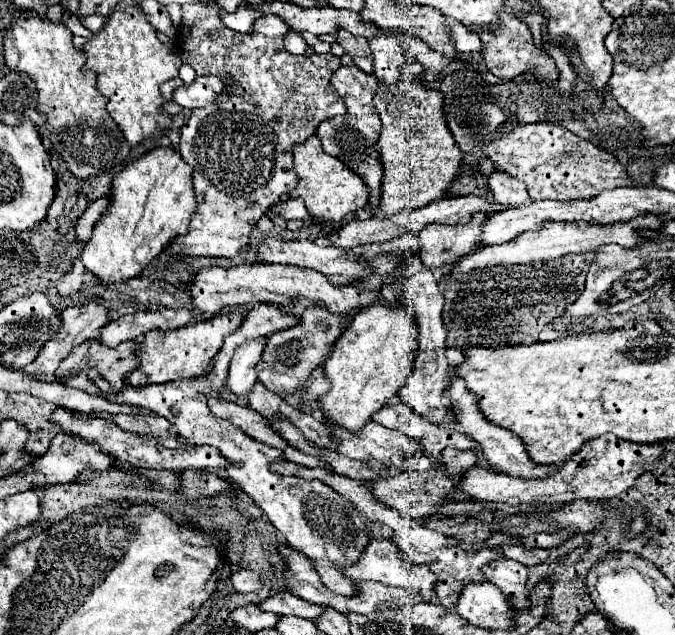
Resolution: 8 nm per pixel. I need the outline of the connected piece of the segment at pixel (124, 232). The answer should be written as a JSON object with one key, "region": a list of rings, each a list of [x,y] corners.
{"region":[[[156,146],[114,174],[110,206],[100,214],[92,238],[82,250],[82,262],[104,284],[126,282],[138,276],[178,234],[188,230],[194,212],[192,168],[188,168],[178,150]]]}

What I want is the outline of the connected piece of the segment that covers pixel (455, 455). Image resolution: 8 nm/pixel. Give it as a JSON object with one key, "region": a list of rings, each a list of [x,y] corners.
{"region":[[[446,448],[444,450],[444,466],[448,472],[448,478],[452,482],[458,482],[470,468],[478,466],[478,458],[470,450],[458,450],[458,448]]]}

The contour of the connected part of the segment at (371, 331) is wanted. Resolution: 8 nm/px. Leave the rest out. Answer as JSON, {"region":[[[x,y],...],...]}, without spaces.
{"region":[[[376,302],[352,316],[344,334],[336,340],[332,354],[324,362],[332,390],[320,400],[320,410],[338,426],[360,430],[376,410],[380,410],[406,382],[418,352],[418,322],[414,310],[404,302],[384,306]]]}

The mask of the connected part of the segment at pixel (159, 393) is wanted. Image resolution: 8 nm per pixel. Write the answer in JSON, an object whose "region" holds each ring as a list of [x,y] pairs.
{"region":[[[256,304],[240,324],[236,332],[224,338],[222,350],[214,358],[214,368],[210,370],[208,376],[198,378],[198,380],[176,380],[176,382],[162,382],[156,386],[124,386],[120,392],[114,392],[112,386],[96,372],[88,370],[88,380],[94,382],[98,388],[98,394],[110,402],[118,404],[130,404],[138,408],[146,408],[154,412],[156,416],[162,416],[170,422],[170,434],[176,436],[180,442],[186,444],[196,444],[204,446],[210,444],[218,448],[232,464],[226,468],[228,478],[234,480],[268,516],[272,526],[286,538],[288,546],[304,554],[314,570],[320,574],[320,580],[336,594],[342,596],[356,596],[358,588],[356,582],[340,572],[340,568],[348,568],[356,564],[368,546],[368,528],[366,522],[360,520],[360,514],[354,510],[354,506],[346,500],[340,498],[328,484],[320,480],[304,480],[296,476],[280,476],[270,470],[270,464],[282,454],[280,450],[260,444],[252,438],[248,438],[242,430],[236,430],[236,426],[228,426],[228,422],[222,422],[216,418],[206,402],[208,394],[216,394],[218,390],[224,388],[226,376],[228,376],[228,366],[234,354],[234,348],[248,340],[248,338],[260,338],[260,336],[270,336],[276,330],[284,330],[296,322],[294,314],[284,314],[278,306],[268,306],[268,304]]]}

